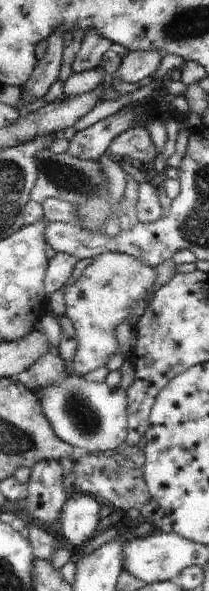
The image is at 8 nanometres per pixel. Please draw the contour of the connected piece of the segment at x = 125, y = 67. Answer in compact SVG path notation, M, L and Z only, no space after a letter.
M130 51L121 60L121 65L113 76L122 82L141 82L143 78L153 78L162 65L164 54L152 51Z

